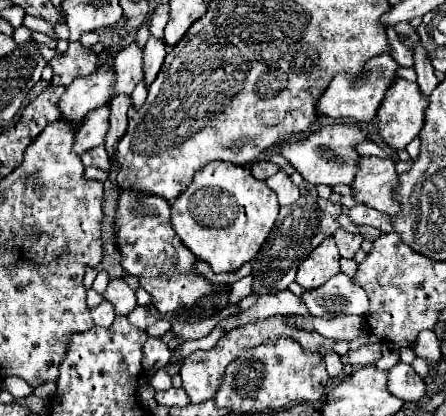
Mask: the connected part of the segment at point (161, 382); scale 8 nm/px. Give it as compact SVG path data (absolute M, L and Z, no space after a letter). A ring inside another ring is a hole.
M165 367L155 372L154 375L150 378L149 383L156 391L164 391L172 387L172 379L167 373Z

